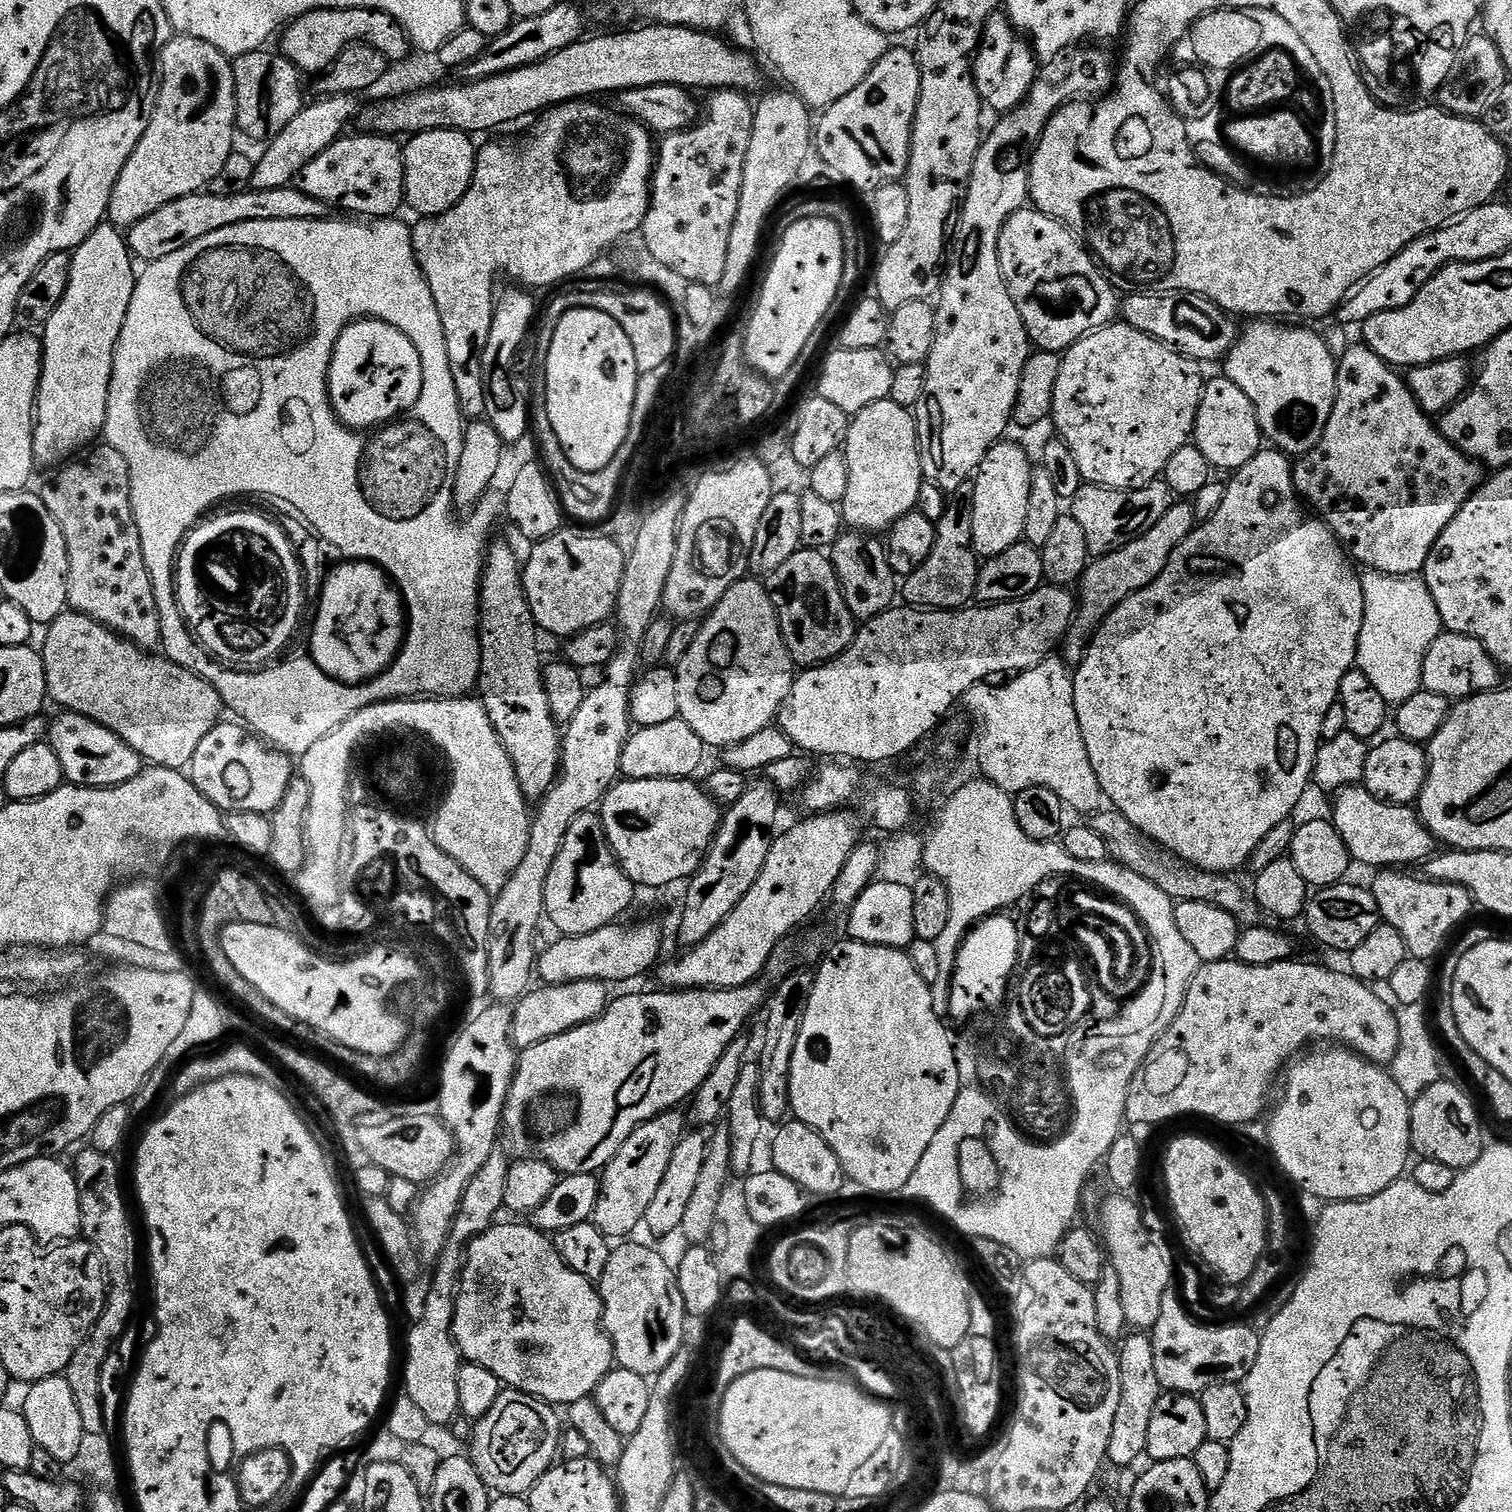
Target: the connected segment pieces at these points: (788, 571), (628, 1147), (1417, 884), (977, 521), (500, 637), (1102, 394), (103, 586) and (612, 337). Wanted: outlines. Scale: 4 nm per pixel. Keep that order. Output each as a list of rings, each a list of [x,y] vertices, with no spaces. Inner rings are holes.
[[[801,550],[794,553],[790,562],[782,562],[782,566],[767,577],[766,587],[772,605],[776,607],[784,644],[797,665],[826,664],[852,645],[858,624],[846,606],[832,561],[823,551]]]
[[[673,1110],[655,1116],[622,1142],[618,1154],[614,1154],[611,1162],[602,1169],[600,1176],[600,1193],[594,1206],[591,1223],[603,1236],[628,1238],[632,1231],[643,1225],[646,1210],[650,1210],[650,1202],[654,1202],[654,1194],[658,1194],[658,1186],[662,1186],[662,1178],[666,1174],[666,1166],[670,1166],[670,1154],[678,1146],[678,1142],[686,1135],[686,1116],[683,1111]]]
[[[1377,871],[1373,875],[1376,877],[1373,878],[1372,884],[1370,883],[1372,897],[1378,902],[1381,921],[1390,926],[1394,926],[1394,930],[1398,930],[1398,934],[1402,934],[1402,942],[1406,942],[1409,957],[1431,961],[1433,959],[1432,956],[1439,954],[1440,947],[1444,944],[1444,939],[1471,914],[1472,908],[1474,909],[1472,895],[1462,886],[1439,884],[1436,880],[1421,878],[1419,875],[1417,875],[1418,877],[1403,876],[1400,872],[1403,871]]]
[[[995,444],[982,458],[980,469],[974,477],[974,534],[972,547],[980,558],[991,558],[1010,550],[1010,546],[1024,540],[1026,502],[1030,502],[1034,463],[1024,448],[1016,444]]]
[[[493,543],[489,547],[484,562],[484,576],[480,579],[478,635],[480,637],[479,699],[514,766],[522,794],[529,801],[539,801],[548,793],[560,771],[562,728],[552,716],[550,702],[546,698],[542,659],[540,660],[540,644],[536,641],[538,629],[536,619],[530,610],[530,602],[524,593],[522,560],[521,557],[516,557],[515,550],[508,544]]]
[[[1113,322],[1096,332],[1089,332],[1075,346],[1063,353],[1058,370],[1058,382],[1054,382],[1054,402],[1050,420],[1051,423],[1056,423],[1056,428],[1060,431],[1057,432],[1059,439],[1063,440],[1065,446],[1072,451],[1083,483],[1097,484],[1099,488],[1145,488],[1152,481],[1161,479],[1166,462],[1170,462],[1170,458],[1174,458],[1174,454],[1178,454],[1178,450],[1182,450],[1182,446],[1186,446],[1193,439],[1198,406],[1206,383],[1206,376],[1200,373],[1200,368],[1201,365],[1197,361],[1182,355],[1175,348],[1156,340],[1150,334],[1134,330],[1134,326],[1123,322]]]
[[[101,446],[97,452],[91,452],[87,453],[89,456],[85,460],[77,459],[64,464],[42,491],[46,510],[50,510],[54,522],[60,524],[66,538],[68,608],[106,625],[138,648],[159,649],[162,626],[158,602],[154,598],[154,586],[150,582],[150,570],[146,570],[145,559],[142,558],[142,543],[132,513],[130,466],[126,466],[126,458],[122,458],[122,454],[113,448]]]
[[[571,308],[558,322],[543,374],[546,376],[546,410],[550,414],[550,426],[554,426],[554,434],[558,434],[566,458],[584,472],[598,472],[610,466],[619,447],[626,442],[626,434],[630,433],[636,383],[641,375],[626,330],[602,310]]]

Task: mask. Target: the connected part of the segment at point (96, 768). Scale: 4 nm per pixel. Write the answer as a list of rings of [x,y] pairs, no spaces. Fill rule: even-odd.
[[[67,710],[49,723],[46,742],[58,754],[58,762],[62,762],[65,781],[76,784],[80,788],[113,788],[119,784],[130,782],[130,778],[142,771],[142,761],[137,752],[118,734],[114,734],[106,726],[94,722],[77,712]]]

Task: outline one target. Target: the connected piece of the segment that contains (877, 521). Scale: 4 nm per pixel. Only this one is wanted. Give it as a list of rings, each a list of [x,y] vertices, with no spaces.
[[[891,398],[874,402],[866,410],[855,413],[848,426],[848,438],[842,449],[850,462],[850,487],[842,505],[844,522],[849,529],[865,534],[880,534],[891,528],[898,518],[915,509],[920,487],[926,483],[920,465],[920,440],[916,436],[916,417],[909,409],[898,406]]]

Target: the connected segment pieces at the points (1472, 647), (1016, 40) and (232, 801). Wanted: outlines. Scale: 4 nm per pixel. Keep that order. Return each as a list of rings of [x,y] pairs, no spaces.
[[[1441,631],[1437,640],[1430,646],[1426,654],[1426,662],[1422,666],[1423,691],[1442,694],[1450,702],[1466,700],[1478,692],[1495,692],[1501,687],[1502,669],[1490,658],[1488,651],[1469,636],[1457,632]]]
[[[997,14],[989,18],[980,37],[980,49],[972,61],[972,77],[981,101],[996,114],[1013,112],[1028,97],[1032,83],[1038,79],[1038,57],[1029,41],[1008,21],[1007,15]]]
[[[231,723],[217,724],[206,738],[202,738],[202,746],[194,750],[190,765],[192,785],[221,813],[249,812],[268,816],[276,811],[286,794],[286,786],[290,786],[294,775],[293,761],[247,727]]]

